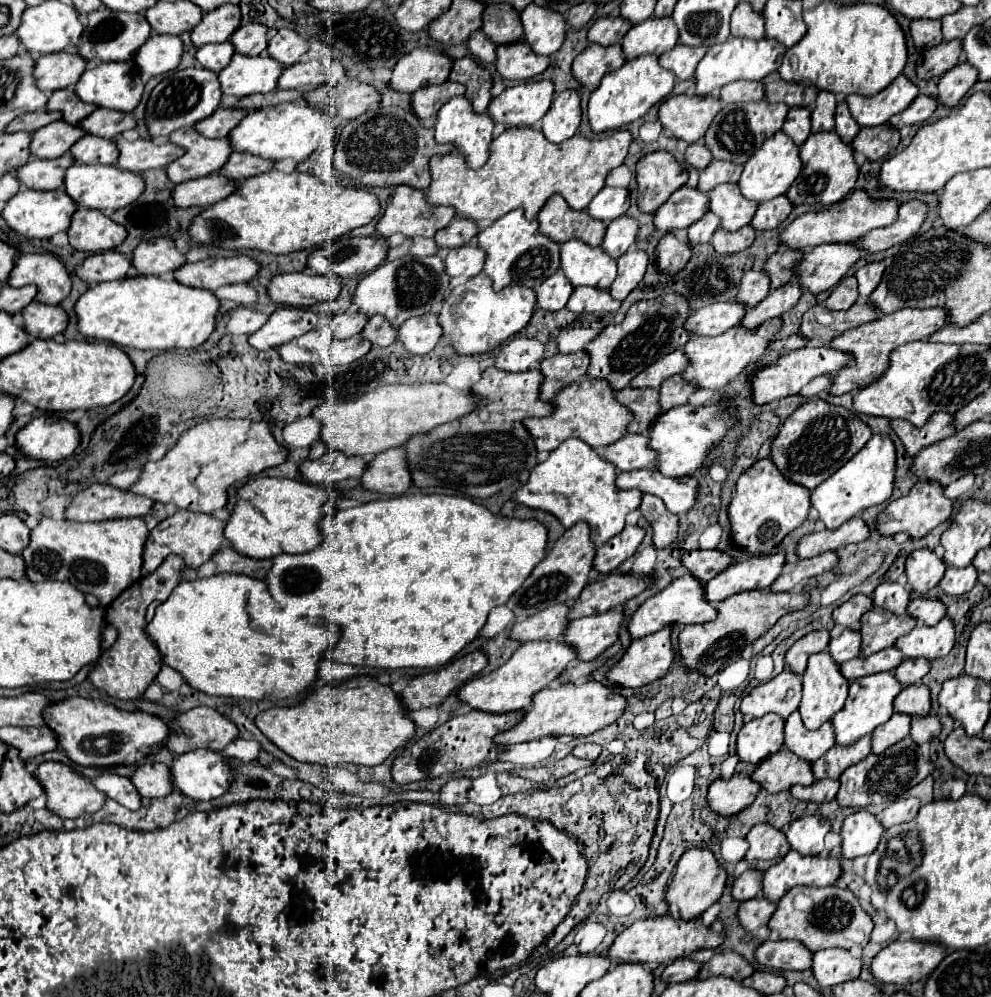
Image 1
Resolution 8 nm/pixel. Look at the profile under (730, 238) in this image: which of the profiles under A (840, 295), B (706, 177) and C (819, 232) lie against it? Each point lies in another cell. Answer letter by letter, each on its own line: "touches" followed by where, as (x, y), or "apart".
A: apart
B: apart
C: apart

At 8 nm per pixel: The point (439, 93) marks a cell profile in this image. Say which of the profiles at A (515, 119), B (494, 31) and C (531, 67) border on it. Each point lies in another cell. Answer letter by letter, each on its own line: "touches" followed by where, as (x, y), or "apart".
A: apart
B: apart
C: apart

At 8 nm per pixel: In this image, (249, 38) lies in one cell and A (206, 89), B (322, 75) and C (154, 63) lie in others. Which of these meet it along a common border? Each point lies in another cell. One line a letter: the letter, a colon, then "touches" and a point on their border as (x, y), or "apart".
A: apart
B: apart
C: apart

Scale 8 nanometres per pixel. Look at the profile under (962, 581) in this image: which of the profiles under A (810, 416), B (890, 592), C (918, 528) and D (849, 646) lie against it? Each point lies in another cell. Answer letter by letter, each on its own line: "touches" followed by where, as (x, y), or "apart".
A: apart
B: apart
C: apart
D: apart

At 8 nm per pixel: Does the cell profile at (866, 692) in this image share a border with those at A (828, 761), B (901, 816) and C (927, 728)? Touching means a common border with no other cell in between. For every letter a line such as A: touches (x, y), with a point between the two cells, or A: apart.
A: touches (854, 741)
B: apart
C: apart

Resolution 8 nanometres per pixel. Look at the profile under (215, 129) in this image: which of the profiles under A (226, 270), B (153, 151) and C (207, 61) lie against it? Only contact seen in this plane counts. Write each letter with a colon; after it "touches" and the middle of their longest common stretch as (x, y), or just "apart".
A: apart
B: apart
C: apart

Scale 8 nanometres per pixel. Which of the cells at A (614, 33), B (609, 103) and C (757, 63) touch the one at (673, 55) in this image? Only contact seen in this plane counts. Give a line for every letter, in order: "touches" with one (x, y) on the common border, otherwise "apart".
A: apart
B: touches (666, 68)
C: touches (699, 62)

